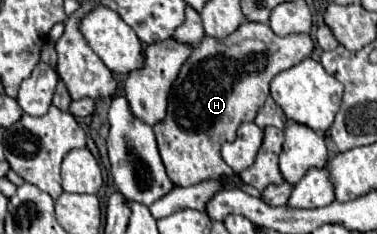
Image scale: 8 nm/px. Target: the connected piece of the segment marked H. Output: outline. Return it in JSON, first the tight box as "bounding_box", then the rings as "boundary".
{"bounding_box":[155,22,315,186],"boundary":[[[243,22],[233,34],[223,40],[215,40],[205,36],[199,46],[193,48],[187,62],[181,66],[181,72],[169,94],[167,118],[161,124],[155,124],[155,138],[159,146],[159,154],[167,168],[169,178],[175,186],[193,186],[197,182],[205,182],[209,178],[219,178],[231,174],[231,168],[223,162],[219,150],[221,144],[235,138],[235,132],[241,122],[251,122],[257,110],[263,106],[269,96],[269,82],[275,74],[299,64],[315,50],[315,42],[309,34],[289,34],[277,36],[269,24]]]}

